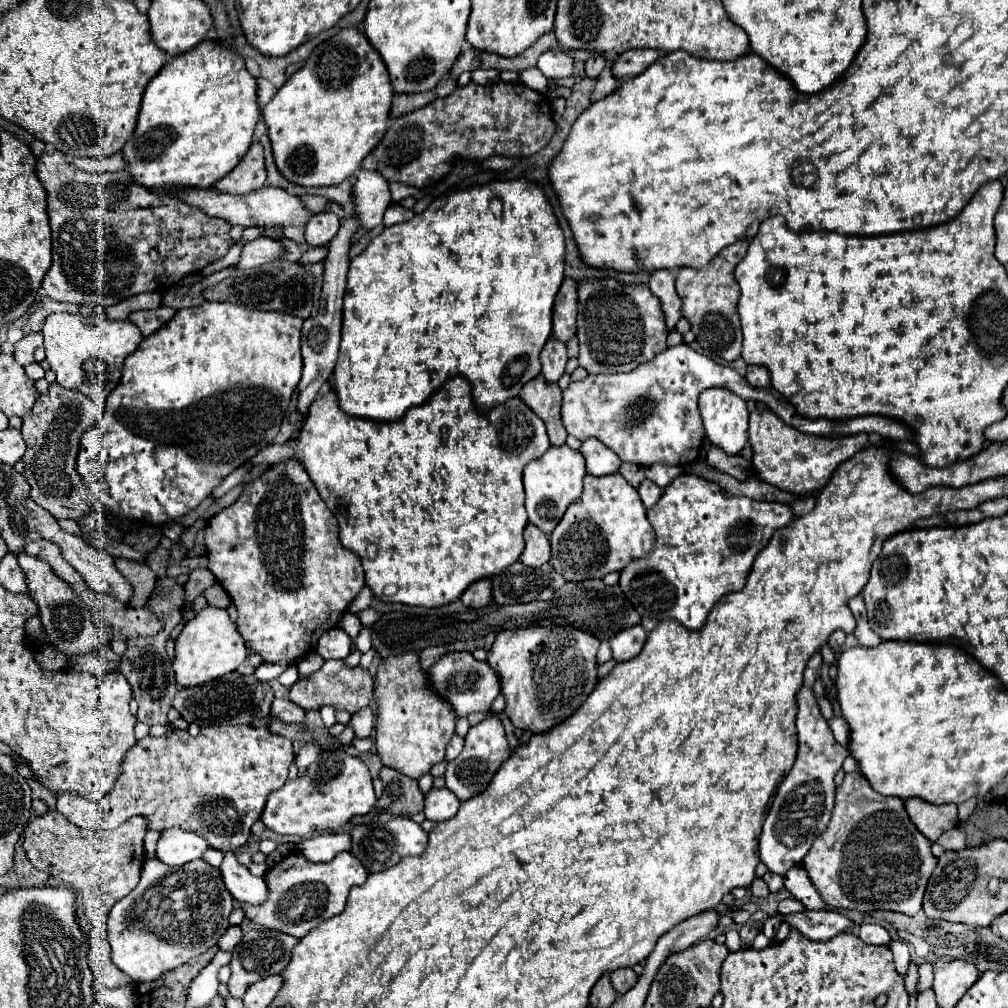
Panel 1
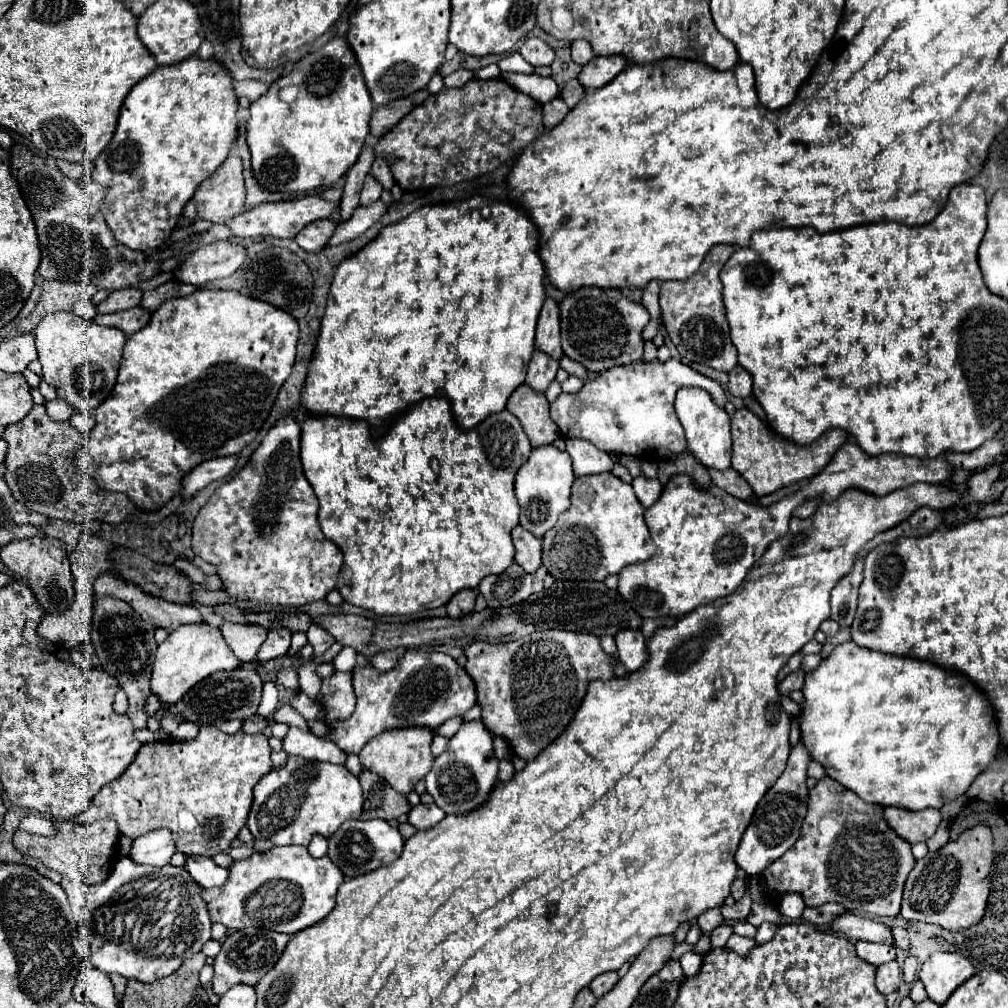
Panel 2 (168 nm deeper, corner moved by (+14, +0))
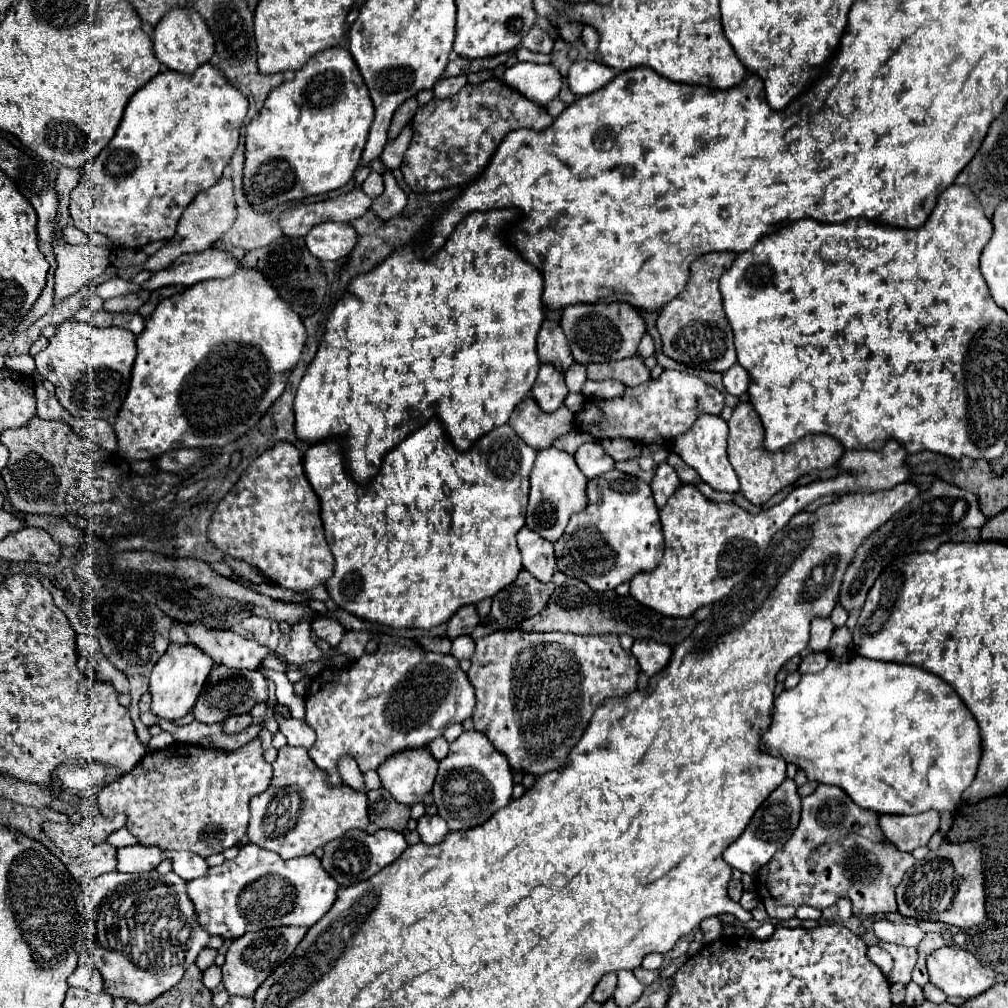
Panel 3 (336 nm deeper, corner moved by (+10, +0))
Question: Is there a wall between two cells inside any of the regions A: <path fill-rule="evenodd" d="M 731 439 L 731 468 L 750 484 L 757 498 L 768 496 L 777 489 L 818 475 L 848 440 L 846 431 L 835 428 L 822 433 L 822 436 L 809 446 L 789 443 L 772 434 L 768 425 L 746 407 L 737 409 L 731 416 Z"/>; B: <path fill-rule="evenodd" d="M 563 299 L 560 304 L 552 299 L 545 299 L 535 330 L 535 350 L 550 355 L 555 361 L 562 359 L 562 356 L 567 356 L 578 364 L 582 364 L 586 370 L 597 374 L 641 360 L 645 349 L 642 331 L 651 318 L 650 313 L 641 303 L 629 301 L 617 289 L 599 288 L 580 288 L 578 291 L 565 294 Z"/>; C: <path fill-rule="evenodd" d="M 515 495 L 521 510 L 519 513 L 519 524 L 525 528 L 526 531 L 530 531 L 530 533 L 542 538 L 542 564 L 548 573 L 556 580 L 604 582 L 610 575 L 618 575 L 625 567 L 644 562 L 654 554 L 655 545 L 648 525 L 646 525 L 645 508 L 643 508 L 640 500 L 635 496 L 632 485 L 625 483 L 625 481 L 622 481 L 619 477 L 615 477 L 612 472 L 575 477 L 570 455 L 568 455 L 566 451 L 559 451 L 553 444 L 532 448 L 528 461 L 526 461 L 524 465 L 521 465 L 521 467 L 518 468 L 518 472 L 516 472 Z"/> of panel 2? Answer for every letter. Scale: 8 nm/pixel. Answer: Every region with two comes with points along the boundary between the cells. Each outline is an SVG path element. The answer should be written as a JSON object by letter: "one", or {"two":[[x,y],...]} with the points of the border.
{"A":"one","B":{"two":[[559,304],[560,346],[564,355]]},"C":{"two":[[575,477],[570,488],[569,506],[543,535],[543,538]]}}

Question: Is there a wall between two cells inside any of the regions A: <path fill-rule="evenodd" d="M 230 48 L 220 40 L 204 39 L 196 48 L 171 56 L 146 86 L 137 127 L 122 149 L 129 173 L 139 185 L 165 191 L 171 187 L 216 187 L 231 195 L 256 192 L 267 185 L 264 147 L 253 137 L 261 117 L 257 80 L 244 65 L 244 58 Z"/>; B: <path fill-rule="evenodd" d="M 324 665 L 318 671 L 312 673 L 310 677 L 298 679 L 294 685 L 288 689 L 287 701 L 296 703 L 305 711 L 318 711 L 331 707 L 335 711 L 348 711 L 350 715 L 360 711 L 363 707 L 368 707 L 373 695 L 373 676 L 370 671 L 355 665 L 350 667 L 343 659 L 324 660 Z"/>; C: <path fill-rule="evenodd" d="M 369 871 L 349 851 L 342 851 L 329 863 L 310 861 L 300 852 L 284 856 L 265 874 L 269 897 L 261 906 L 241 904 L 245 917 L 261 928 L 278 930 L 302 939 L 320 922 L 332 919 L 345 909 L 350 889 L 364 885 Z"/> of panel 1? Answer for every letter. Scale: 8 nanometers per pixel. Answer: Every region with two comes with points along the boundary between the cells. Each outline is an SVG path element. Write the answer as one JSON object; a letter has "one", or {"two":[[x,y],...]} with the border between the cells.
{"A":{"two":[[254,139],[238,163],[220,178],[214,186]]},"B":"one","C":"one"}

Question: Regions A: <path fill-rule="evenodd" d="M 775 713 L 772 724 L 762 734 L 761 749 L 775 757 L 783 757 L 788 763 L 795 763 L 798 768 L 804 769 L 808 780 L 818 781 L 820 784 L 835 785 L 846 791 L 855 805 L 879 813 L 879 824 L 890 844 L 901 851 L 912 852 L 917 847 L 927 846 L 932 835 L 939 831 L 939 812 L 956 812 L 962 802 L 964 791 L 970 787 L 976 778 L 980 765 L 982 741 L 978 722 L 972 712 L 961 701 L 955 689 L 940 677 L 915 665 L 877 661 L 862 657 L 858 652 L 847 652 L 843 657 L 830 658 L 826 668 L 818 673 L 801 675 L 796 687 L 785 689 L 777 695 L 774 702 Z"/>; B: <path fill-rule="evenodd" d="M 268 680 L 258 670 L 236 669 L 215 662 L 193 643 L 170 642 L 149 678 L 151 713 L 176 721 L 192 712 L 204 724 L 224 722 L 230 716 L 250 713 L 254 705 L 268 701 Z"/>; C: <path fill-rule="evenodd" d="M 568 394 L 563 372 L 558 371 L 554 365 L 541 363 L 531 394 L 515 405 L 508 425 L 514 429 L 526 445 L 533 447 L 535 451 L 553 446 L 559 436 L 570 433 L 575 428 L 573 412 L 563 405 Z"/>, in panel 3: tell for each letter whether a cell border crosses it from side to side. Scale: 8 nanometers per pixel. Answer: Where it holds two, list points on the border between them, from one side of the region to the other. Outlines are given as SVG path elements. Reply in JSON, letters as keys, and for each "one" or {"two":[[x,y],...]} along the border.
{"A":{"two":[[939,811],[930,809],[918,814],[883,813],[879,815]]},"B":{"two":[[215,664],[204,681],[190,709],[191,711]]},"C":{"two":[[531,394],[533,399],[546,411],[552,411],[562,405]]}}

